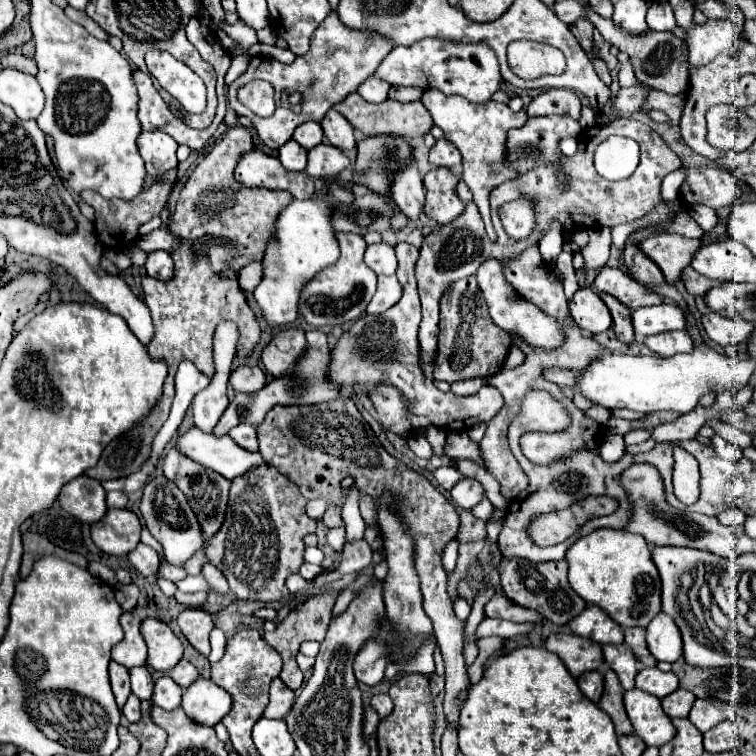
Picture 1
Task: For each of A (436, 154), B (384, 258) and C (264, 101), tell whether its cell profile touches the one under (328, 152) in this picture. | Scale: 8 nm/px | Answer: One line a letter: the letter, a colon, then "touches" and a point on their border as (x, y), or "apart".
A: apart
B: apart
C: apart

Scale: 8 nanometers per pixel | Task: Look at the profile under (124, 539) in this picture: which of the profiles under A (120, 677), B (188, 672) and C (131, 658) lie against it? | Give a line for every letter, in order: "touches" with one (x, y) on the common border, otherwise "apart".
A: apart
B: apart
C: apart

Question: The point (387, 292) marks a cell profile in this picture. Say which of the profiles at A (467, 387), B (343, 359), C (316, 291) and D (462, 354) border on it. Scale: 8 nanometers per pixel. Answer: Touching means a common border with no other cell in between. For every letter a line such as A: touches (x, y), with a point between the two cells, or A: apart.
A: apart
B: touches (394, 304)
C: touches (373, 295)
D: apart

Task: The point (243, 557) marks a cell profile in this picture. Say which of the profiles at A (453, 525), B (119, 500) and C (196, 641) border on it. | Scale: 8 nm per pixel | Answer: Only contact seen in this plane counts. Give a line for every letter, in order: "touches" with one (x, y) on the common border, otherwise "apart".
A: touches (289, 479)
B: apart
C: apart

